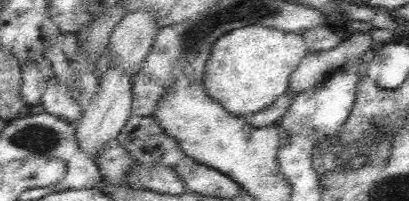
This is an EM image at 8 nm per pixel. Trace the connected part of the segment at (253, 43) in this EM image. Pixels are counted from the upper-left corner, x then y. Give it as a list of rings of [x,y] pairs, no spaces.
[[[259,24],[237,27],[216,39],[211,47],[204,76],[205,92],[232,115],[257,113],[288,91],[293,71],[308,53],[303,34]]]

